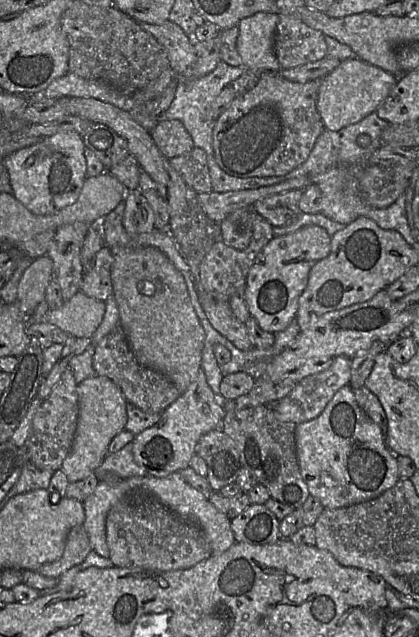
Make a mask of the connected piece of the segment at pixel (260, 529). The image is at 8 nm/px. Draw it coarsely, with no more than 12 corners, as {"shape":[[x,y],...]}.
{"shape":[[264,504],[231,520],[236,542],[271,544],[279,523]]}

